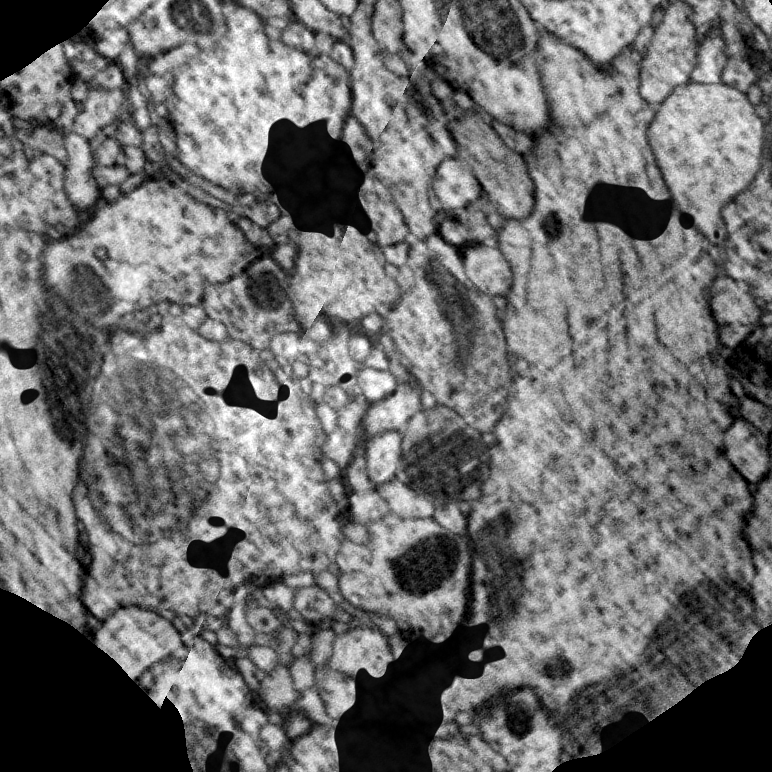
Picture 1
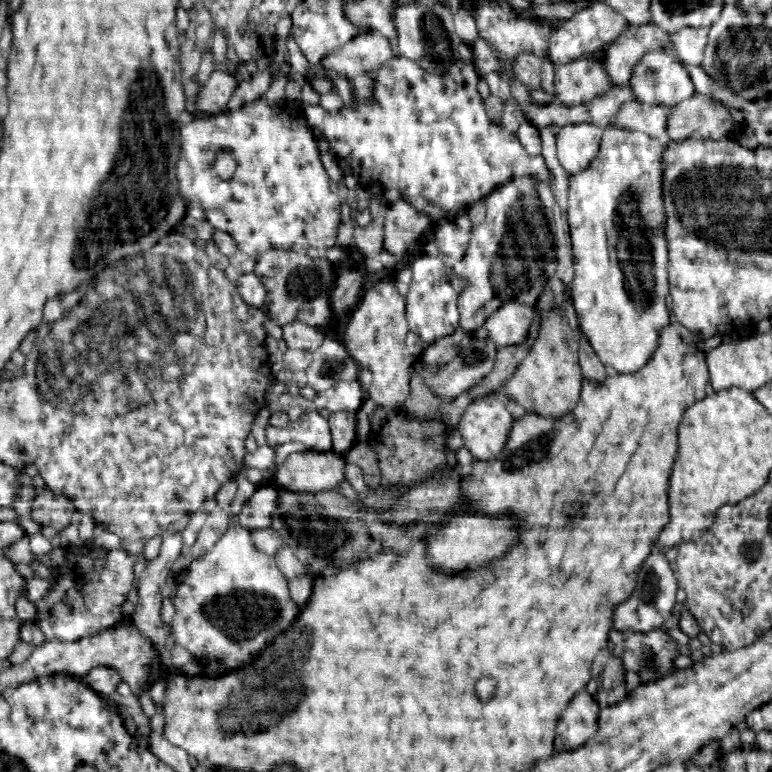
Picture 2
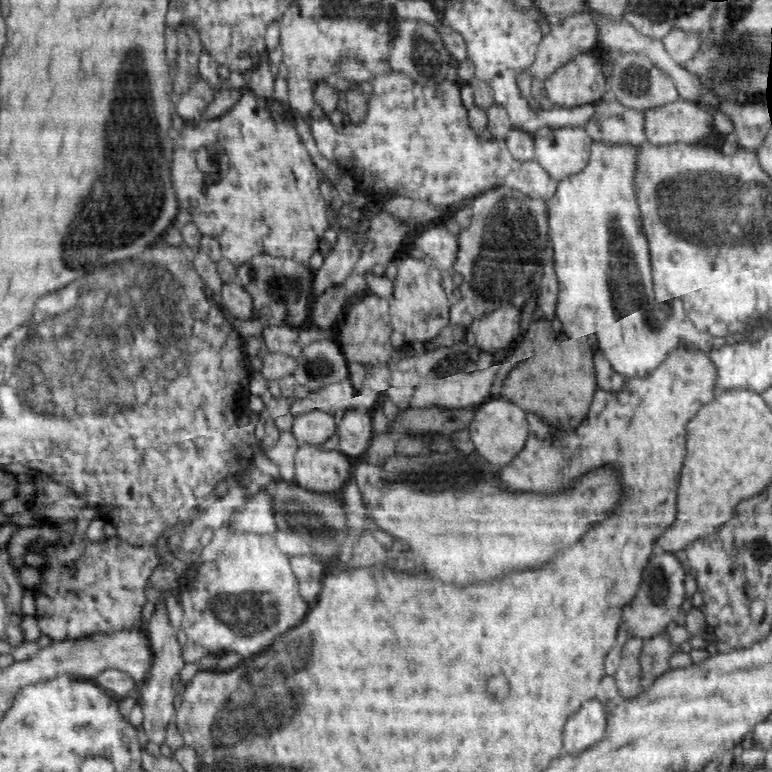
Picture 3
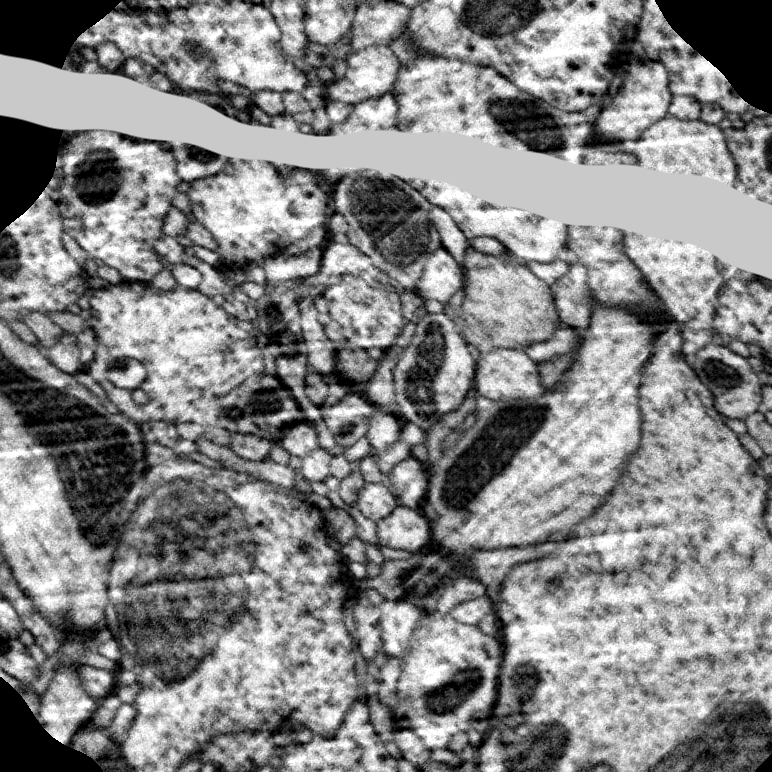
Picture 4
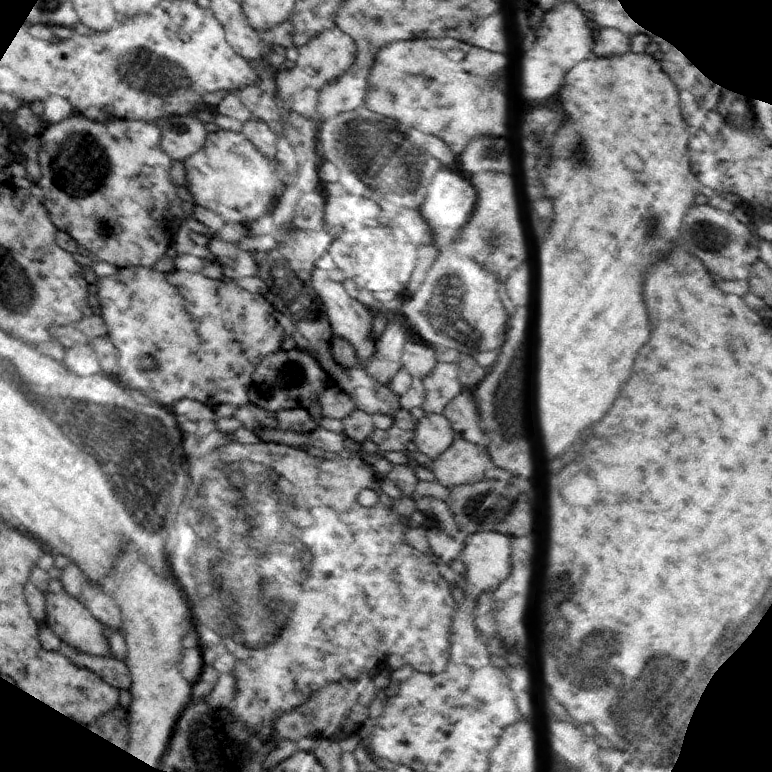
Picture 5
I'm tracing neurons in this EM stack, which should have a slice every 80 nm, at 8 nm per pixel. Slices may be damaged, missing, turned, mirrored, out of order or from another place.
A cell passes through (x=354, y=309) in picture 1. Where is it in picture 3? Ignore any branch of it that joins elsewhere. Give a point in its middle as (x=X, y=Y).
(x=365, y=337)

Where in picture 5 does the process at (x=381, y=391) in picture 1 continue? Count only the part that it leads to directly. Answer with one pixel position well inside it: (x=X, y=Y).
(x=435, y=434)

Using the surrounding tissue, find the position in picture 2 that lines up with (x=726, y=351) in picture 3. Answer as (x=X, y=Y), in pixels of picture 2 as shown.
(x=713, y=354)

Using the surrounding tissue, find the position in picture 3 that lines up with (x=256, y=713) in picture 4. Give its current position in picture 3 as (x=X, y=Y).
(x=86, y=481)

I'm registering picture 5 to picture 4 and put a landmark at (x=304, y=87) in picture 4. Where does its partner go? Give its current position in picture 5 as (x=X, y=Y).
(x=257, y=79)

